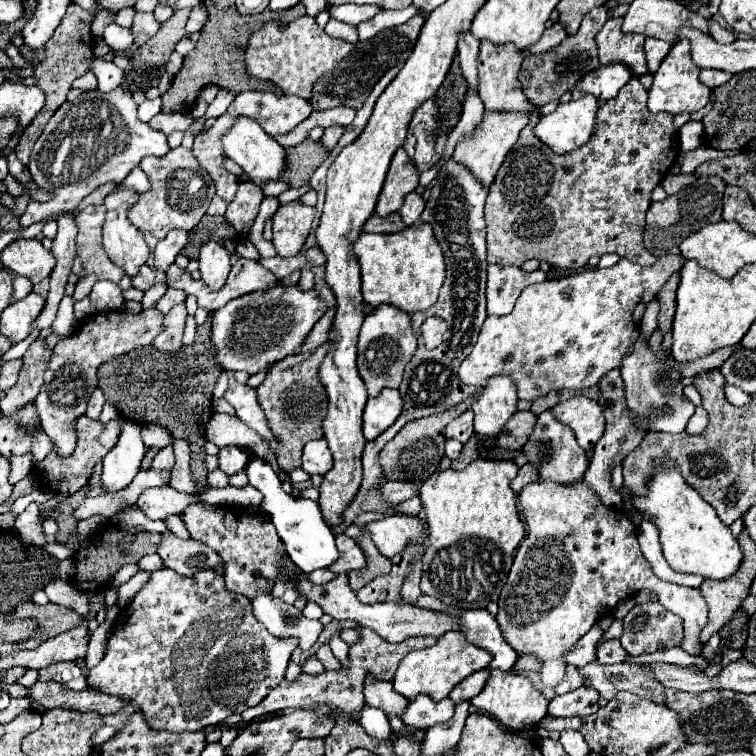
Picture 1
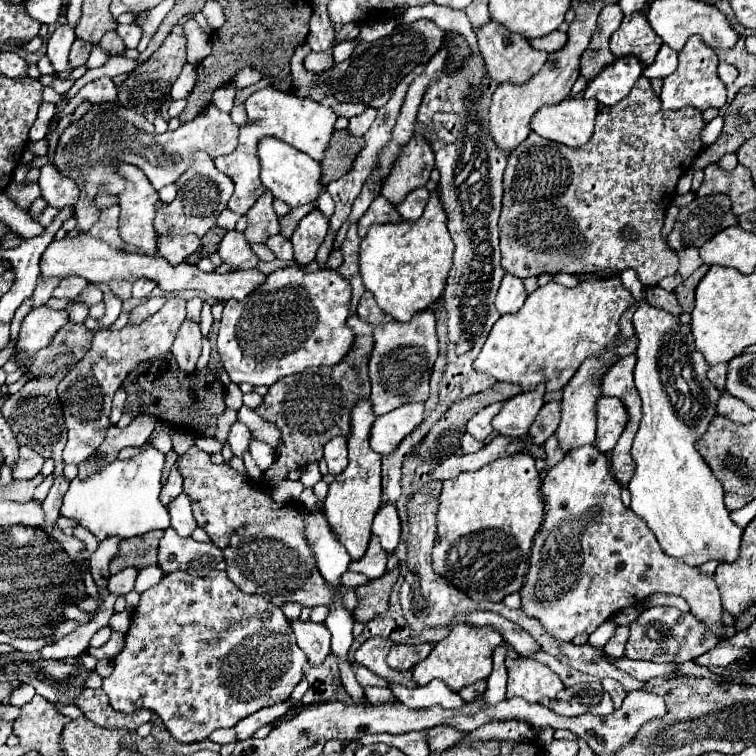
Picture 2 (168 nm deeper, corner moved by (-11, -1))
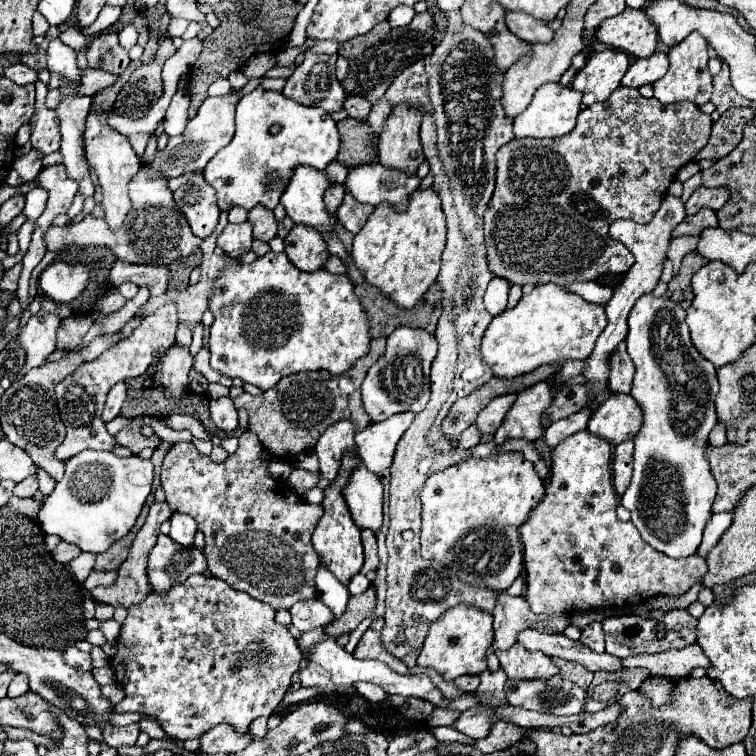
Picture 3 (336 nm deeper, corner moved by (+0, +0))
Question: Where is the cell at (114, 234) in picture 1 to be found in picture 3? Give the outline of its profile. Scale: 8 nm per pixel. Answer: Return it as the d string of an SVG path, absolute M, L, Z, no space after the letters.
M94 112L88 114L84 142L86 142L86 158L88 158L90 166L96 170L98 182L102 188L102 208L106 212L106 222L112 230L118 230L118 228L122 228L124 218L132 210L132 202L128 198L128 182L140 172L140 168L142 168L140 158L128 144L128 138L122 136L120 132L116 132L112 126L108 126L106 114L94 114Z

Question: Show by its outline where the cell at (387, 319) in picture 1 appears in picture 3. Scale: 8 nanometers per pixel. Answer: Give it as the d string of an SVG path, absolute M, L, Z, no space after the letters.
M398 326L386 338L386 352L370 366L362 382L362 402L364 410L372 422L386 420L398 412L422 412L430 398L428 372L430 364L438 352L436 338L424 328Z

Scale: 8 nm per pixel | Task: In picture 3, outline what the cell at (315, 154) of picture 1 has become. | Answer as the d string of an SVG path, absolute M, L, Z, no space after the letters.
M346 118L338 122L340 134L340 152L336 162L346 168L354 168L358 164L370 164L376 160L376 150L372 148L372 130L366 122L356 122Z

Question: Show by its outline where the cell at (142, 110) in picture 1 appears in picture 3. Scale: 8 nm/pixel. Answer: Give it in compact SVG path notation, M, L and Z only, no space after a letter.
M178 90L164 116L164 132L168 136L176 136L186 128L186 122L188 122L188 94Z

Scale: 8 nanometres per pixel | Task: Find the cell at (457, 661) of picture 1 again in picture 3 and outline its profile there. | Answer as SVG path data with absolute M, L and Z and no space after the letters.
M458 604L432 624L418 656L418 666L436 670L444 680L454 680L464 674L482 674L486 670L486 650L492 640L492 614L474 606Z

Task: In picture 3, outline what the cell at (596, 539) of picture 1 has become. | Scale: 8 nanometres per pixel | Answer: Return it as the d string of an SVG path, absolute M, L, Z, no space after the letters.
M588 430L576 432L552 450L552 466L546 494L520 528L526 570L524 598L534 614L554 618L584 610L642 604L656 594L678 596L686 594L696 582L702 582L704 574L708 572L706 560L698 554L678 560L664 556L642 540L632 522L620 522L616 518L618 496L612 484L610 458L612 446L598 436L592 436Z

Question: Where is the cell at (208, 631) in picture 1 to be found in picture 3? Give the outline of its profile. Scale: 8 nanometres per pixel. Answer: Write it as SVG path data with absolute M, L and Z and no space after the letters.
M204 574L174 584L166 594L148 592L142 602L128 608L128 618L116 640L112 668L126 696L114 706L114 712L140 712L156 718L162 730L176 740L198 738L222 722L244 732L254 718L270 716L276 710L292 684L292 674L300 668L302 652L288 628L274 620L274 614L268 604Z

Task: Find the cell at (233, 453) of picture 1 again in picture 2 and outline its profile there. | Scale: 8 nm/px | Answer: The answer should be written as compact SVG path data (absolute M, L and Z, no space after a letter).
M235 421L235 423L231 425L229 439L227 439L227 443L229 443L231 449L233 449L233 455L241 457L243 451L249 447L249 439L251 439L251 433L249 433L247 425L243 425L241 421Z

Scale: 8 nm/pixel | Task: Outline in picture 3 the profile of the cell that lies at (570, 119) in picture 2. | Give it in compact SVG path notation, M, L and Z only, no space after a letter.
M546 84L544 88L538 88L530 106L516 116L514 120L514 138L560 138L574 130L576 116L582 110L582 92L576 92L570 86L560 84Z

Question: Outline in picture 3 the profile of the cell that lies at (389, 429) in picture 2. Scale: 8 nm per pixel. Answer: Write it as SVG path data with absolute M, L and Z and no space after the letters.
M400 412L396 416L390 416L388 420L370 424L354 436L360 458L370 472L382 474L382 470L386 470L392 464L396 444L400 436L408 430L412 420L412 412Z

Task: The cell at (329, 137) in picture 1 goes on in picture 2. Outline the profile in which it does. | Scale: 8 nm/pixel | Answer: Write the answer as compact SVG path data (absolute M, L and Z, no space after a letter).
M367 107L361 115L357 115L357 117L351 119L351 123L349 123L347 129L349 129L353 135L365 135L367 129L371 127L371 123L375 121L375 117L377 117L377 109Z

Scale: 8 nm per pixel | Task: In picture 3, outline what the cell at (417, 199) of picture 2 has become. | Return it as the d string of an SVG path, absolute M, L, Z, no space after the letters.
M362 164L348 172L344 182L346 190L360 202L380 206L388 204L402 212L408 206L410 194L418 190L418 176L404 176L394 168L384 168L380 164Z

